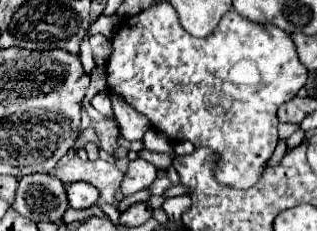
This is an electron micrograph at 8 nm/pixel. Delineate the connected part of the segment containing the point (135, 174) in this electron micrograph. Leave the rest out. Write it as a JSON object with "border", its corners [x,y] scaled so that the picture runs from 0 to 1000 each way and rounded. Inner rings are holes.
{"border":[[[432,680],[426,697],[407,706],[407,732],[401,732],[401,758],[382,792],[382,835],[388,844],[420,844],[457,810],[470,810],[495,766],[495,732],[489,714],[476,714],[470,697]]]}

